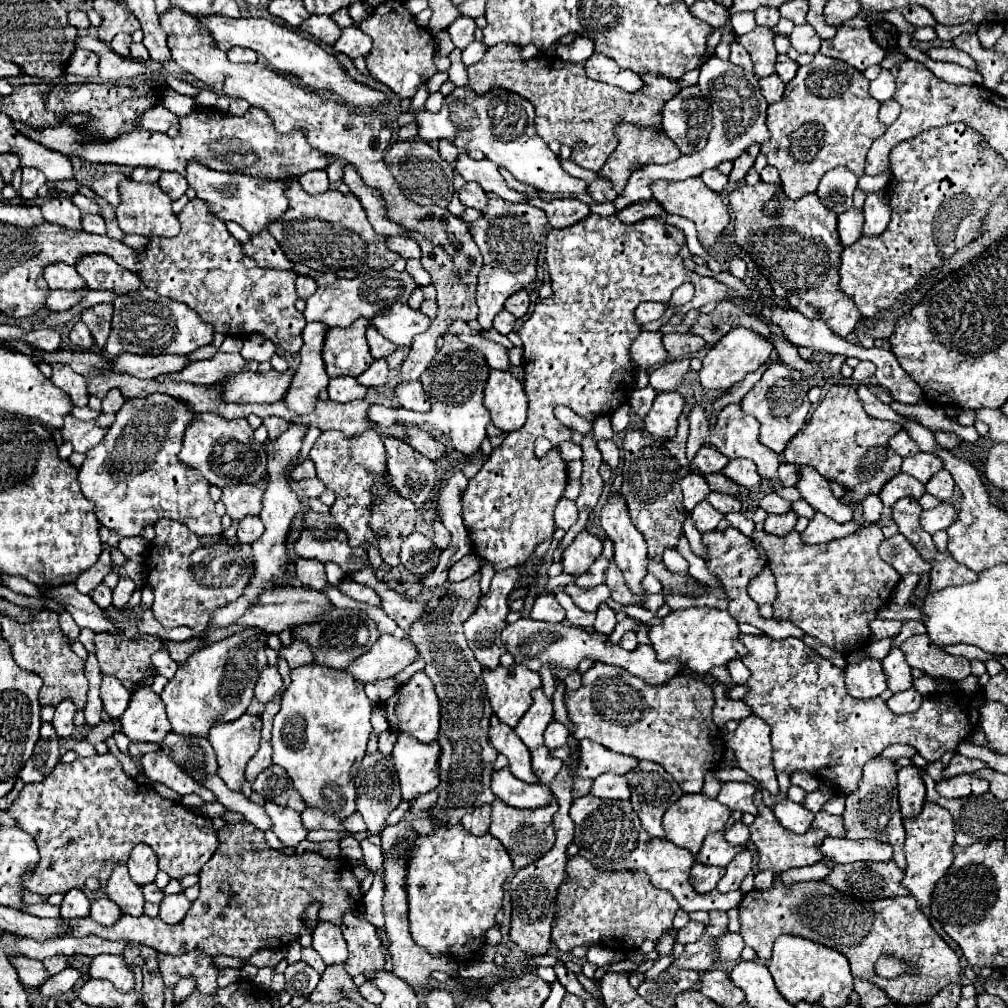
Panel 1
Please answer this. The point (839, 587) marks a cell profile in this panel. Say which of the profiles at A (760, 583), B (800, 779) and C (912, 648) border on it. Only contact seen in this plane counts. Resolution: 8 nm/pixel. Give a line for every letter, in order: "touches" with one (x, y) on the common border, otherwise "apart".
A: touches (775, 582)
B: apart
C: apart

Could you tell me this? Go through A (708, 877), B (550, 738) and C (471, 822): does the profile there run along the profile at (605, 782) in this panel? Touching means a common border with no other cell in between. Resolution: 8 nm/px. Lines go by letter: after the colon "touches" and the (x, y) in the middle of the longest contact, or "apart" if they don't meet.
A: apart
B: apart
C: apart

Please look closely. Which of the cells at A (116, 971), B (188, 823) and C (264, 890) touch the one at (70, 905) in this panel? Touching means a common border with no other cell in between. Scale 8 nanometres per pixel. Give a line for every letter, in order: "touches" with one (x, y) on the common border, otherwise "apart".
A: apart
B: touches (72, 889)
C: touches (75, 917)

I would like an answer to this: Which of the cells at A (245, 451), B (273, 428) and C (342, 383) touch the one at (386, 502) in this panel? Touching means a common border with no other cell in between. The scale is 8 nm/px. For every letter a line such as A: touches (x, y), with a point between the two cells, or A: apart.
A: apart
B: apart
C: apart

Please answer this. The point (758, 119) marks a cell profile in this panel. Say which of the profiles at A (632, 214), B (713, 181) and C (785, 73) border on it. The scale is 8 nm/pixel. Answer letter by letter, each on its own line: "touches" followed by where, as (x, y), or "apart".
A: touches (634, 203)
B: touches (708, 170)
C: apart

